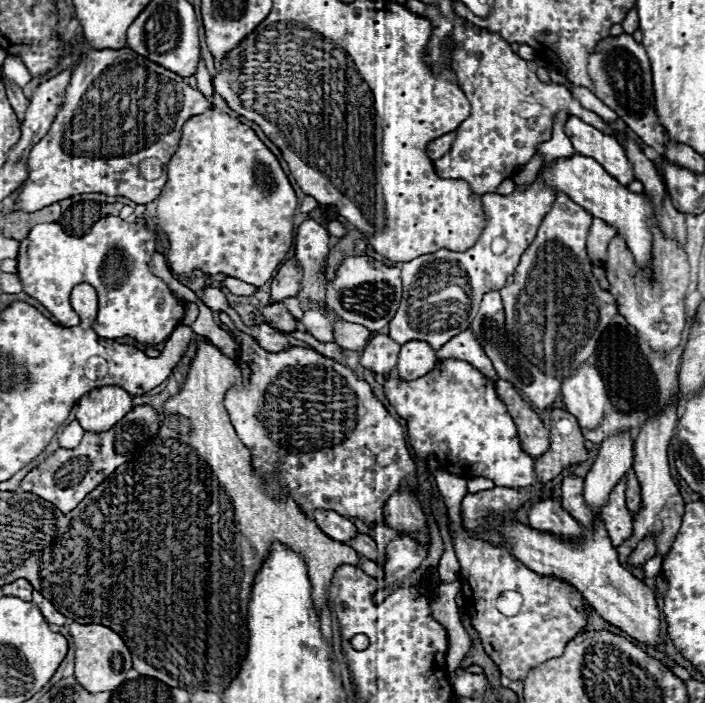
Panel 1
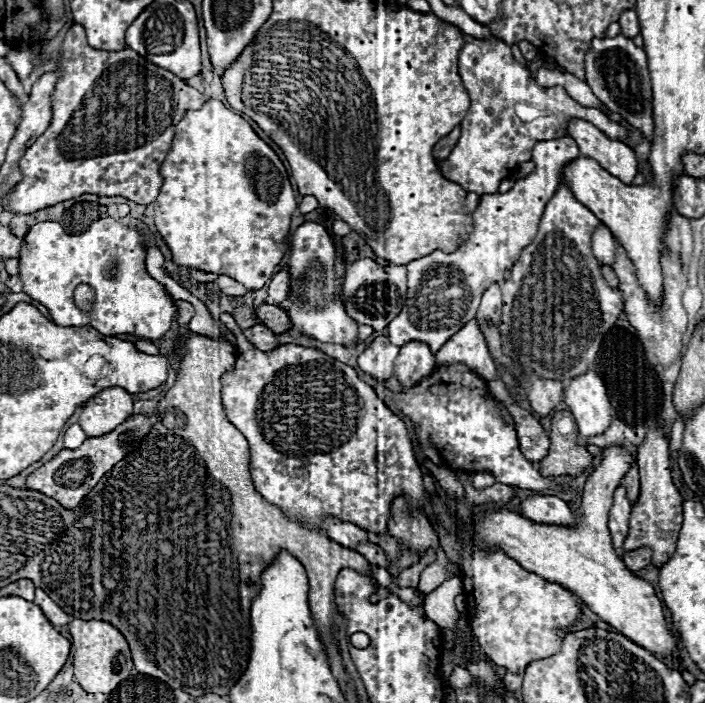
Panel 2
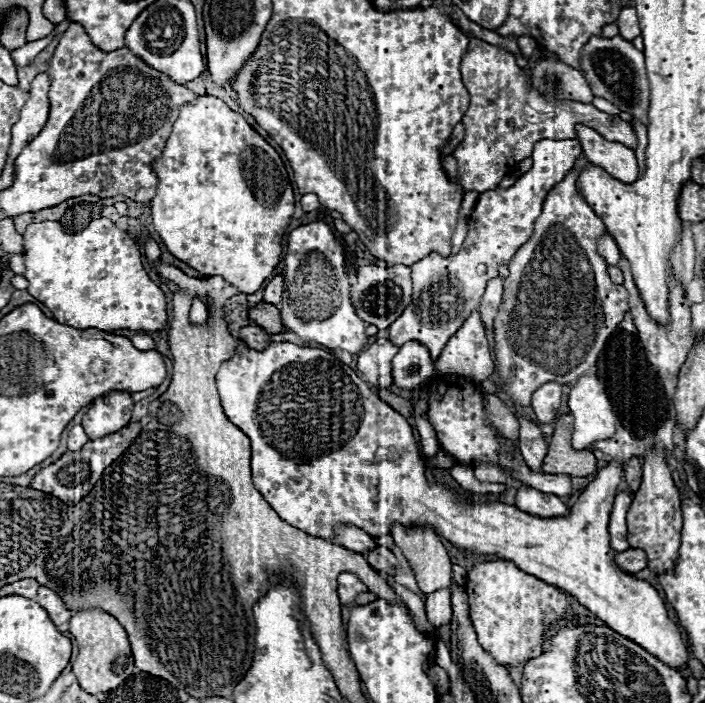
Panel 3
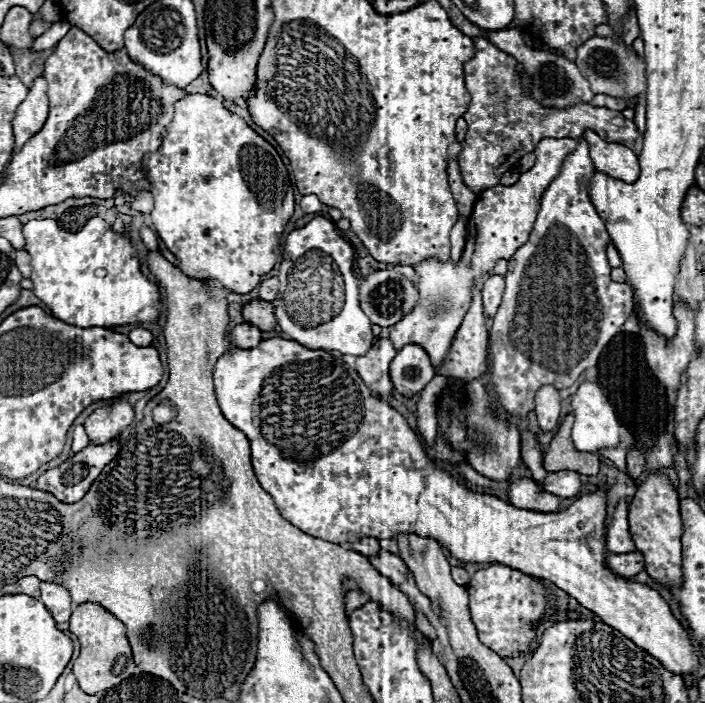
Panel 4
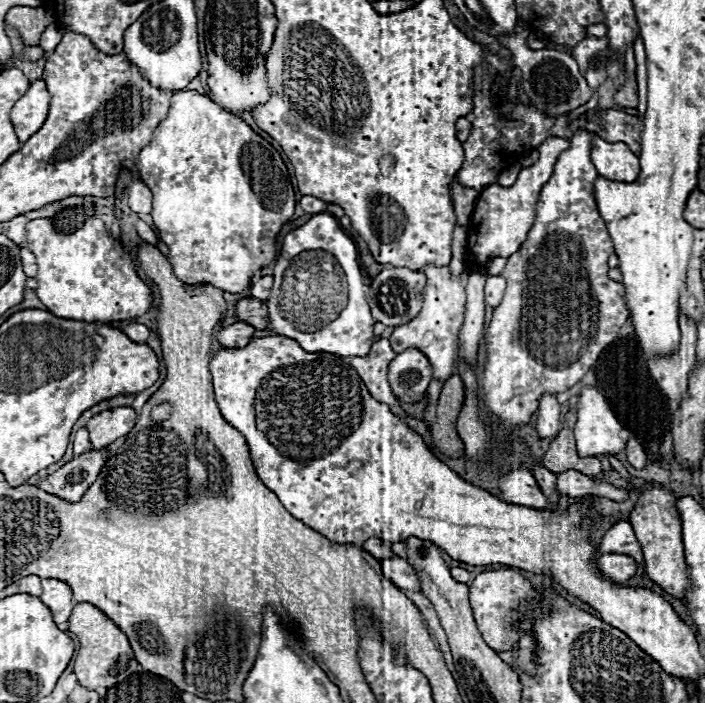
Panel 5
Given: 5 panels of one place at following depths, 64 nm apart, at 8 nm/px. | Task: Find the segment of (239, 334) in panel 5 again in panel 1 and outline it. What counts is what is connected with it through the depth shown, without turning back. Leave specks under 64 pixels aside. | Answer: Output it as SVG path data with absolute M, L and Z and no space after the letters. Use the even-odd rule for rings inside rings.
M268 324L248 326L248 328L244 328L244 332L246 332L248 336L252 336L252 338L254 338L264 350L268 350L268 352L280 352L280 350L284 350L284 348L290 346L288 340L286 340L286 336L284 336L282 332L270 328Z

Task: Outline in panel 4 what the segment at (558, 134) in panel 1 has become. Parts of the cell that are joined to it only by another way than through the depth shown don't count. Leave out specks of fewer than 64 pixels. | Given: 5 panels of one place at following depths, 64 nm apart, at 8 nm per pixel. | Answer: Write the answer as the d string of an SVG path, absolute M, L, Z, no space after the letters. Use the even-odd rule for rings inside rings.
M574 138L540 140L534 150L536 164L528 172L522 172L516 184L512 186L498 184L478 194L468 224L470 234L460 262L454 264L454 262L426 260L414 268L416 274L420 276L418 282L420 302L410 314L406 314L400 322L396 322L396 326L390 328L390 340L396 346L396 350L402 350L408 344L416 344L428 352L432 366L436 370L444 364L450 352L450 344L462 324L464 314L468 312L470 286L472 284L482 286L482 282L486 282L492 276L494 264L500 258L508 260L528 240L530 230L536 222L536 214L540 210L540 194L548 188L548 182L552 182L552 178L556 178L556 174L560 172L560 162L564 162L564 158L572 150L576 150L576 142L578 140ZM472 222L474 222L474 230L472 230Z

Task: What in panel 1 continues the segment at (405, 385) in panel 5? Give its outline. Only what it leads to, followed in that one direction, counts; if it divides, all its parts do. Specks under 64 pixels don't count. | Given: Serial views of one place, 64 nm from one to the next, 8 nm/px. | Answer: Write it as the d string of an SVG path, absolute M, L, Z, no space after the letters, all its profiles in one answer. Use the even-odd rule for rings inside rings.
M410 340L406 344L402 344L400 356L398 356L398 376L406 382L416 380L424 374L428 374L428 370L432 370L436 366L438 358L436 352L430 348L428 342L422 340Z

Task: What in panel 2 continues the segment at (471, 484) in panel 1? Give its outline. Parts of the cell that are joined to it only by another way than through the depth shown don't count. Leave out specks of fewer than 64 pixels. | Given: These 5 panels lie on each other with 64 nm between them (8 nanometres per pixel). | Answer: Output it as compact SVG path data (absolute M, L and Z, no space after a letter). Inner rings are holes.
M474 472L472 474L472 486L474 488L486 488L486 486L492 486L494 482L496 482L496 478L492 472Z

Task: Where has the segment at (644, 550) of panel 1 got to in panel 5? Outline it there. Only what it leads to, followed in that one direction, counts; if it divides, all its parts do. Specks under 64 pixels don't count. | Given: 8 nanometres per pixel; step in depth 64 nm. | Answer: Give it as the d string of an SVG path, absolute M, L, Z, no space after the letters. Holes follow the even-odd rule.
M602 554L600 558L596 558L596 570L614 584L626 582L630 576L634 576L636 568L638 566L634 558L624 554Z

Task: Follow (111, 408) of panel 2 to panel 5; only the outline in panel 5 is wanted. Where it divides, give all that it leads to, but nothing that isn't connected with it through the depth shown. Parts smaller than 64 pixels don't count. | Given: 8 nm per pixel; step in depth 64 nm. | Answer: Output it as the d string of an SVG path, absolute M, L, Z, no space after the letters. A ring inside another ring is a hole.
M128 406L104 410L96 416L92 416L86 424L86 430L90 432L90 442L94 450L106 448L120 436L126 436L136 422L136 412Z

